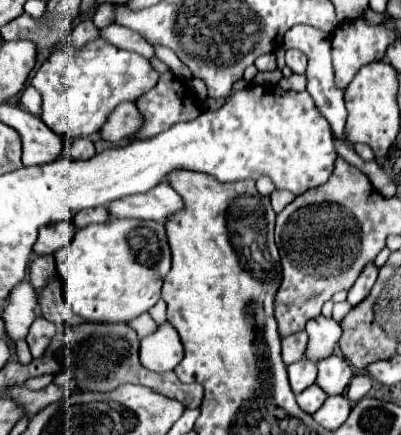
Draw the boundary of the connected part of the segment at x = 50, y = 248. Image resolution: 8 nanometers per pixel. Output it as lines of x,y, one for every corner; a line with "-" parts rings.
70,221
44,225
38,231
38,241
34,243
34,251
38,255
56,253
58,249
62,249
64,245
68,245
74,239
74,233
76,233
76,227

